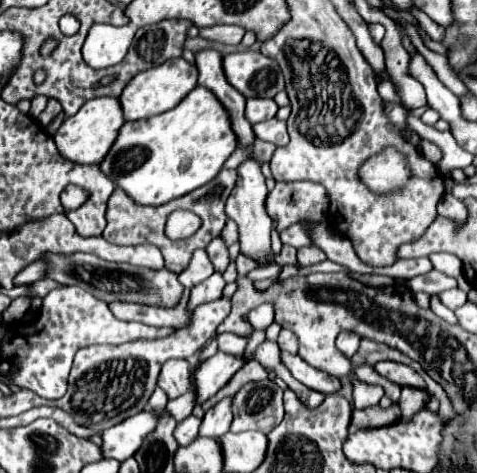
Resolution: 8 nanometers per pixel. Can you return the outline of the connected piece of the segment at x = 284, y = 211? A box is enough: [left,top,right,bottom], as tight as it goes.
[267,181,327,231]

